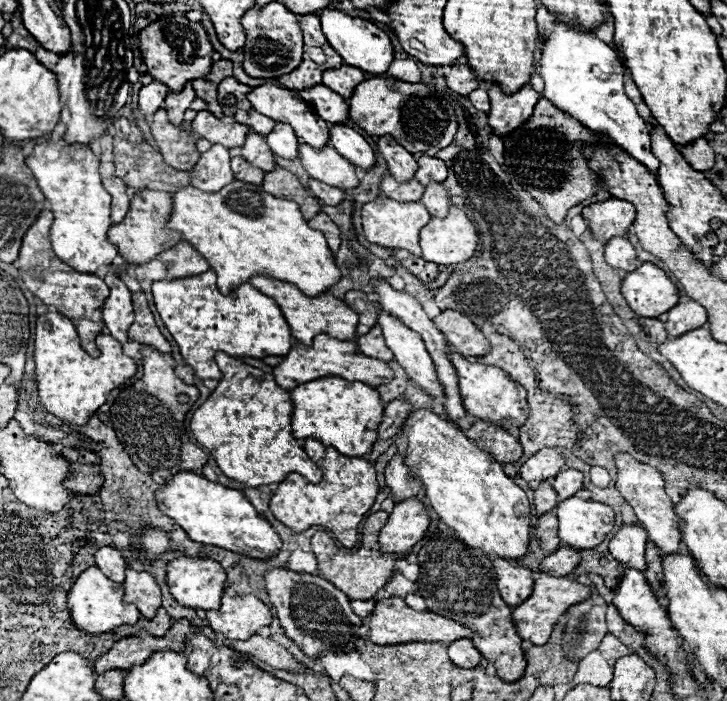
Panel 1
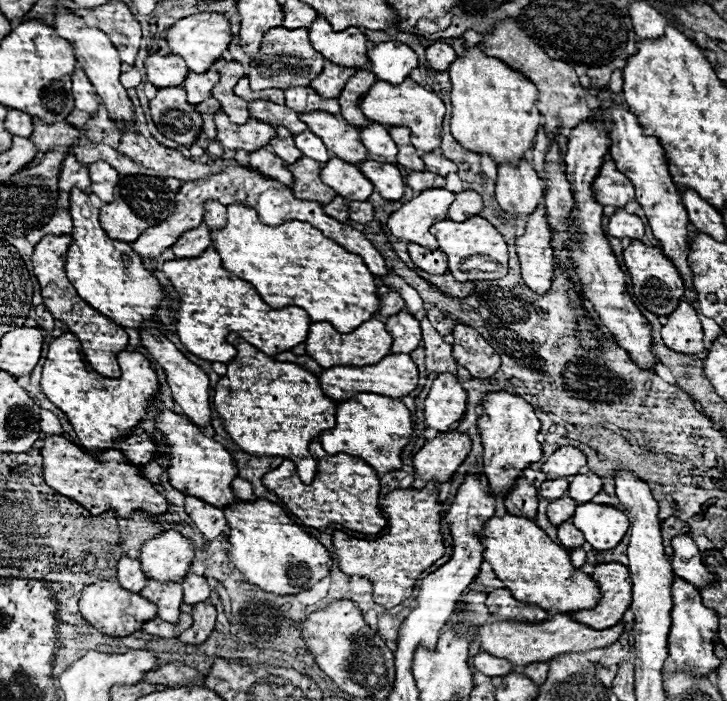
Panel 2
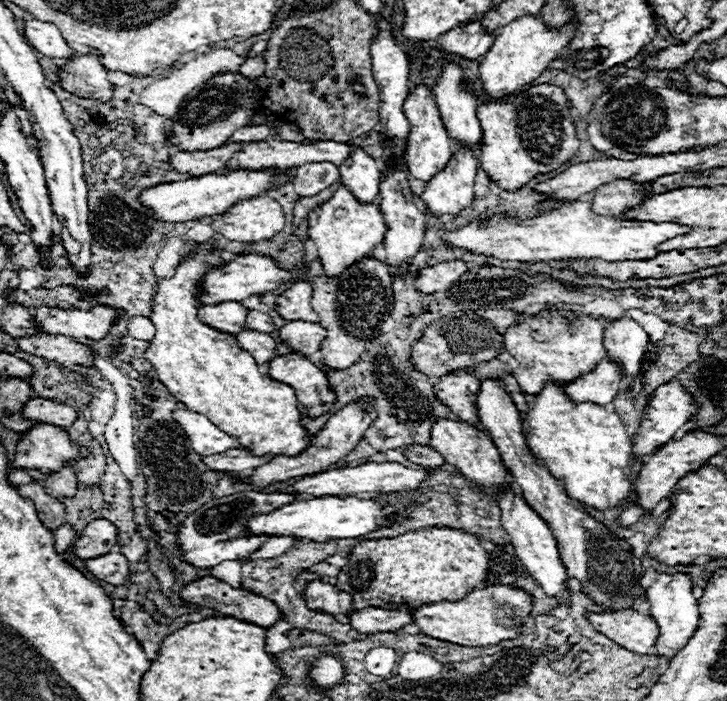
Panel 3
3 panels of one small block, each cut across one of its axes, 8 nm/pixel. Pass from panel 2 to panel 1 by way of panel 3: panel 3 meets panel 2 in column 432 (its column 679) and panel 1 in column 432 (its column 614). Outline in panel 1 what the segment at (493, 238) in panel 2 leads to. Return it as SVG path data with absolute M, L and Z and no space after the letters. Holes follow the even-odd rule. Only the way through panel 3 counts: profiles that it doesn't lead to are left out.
M450 206L446 218L432 218L420 230L422 258L442 266L468 262L478 244L474 222L456 206Z

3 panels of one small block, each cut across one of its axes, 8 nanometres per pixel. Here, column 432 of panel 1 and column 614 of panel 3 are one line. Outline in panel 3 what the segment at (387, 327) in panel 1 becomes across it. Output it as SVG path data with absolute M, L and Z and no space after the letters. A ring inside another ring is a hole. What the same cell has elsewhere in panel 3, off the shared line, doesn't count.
M606 358L604 362L600 362L600 366L596 366L596 370L592 370L584 378L570 382L564 392L572 402L594 402L598 406L606 406L620 392L620 380L622 374L618 366Z

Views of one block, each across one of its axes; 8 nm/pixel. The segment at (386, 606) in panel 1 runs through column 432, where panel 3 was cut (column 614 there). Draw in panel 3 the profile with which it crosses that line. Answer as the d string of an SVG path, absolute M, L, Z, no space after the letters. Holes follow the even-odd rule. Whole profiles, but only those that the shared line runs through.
M636 610L592 614L588 616L588 622L596 632L634 654L650 654L660 634L658 624L648 614L640 614Z

